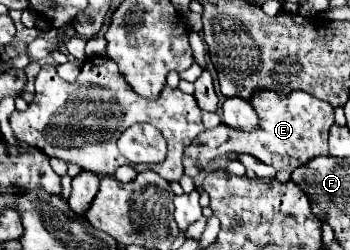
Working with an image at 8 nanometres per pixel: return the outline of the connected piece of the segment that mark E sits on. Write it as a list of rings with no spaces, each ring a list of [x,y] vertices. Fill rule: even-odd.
[[[256,90],[252,94],[252,108],[260,118],[256,130],[232,130],[230,126],[216,126],[204,130],[184,152],[184,172],[194,178],[206,164],[222,154],[252,154],[260,162],[272,166],[274,170],[294,172],[298,166],[306,164],[316,156],[328,154],[328,130],[334,122],[334,108],[328,102],[312,98],[312,94],[302,90],[292,90],[292,94],[282,96],[274,90]]]

